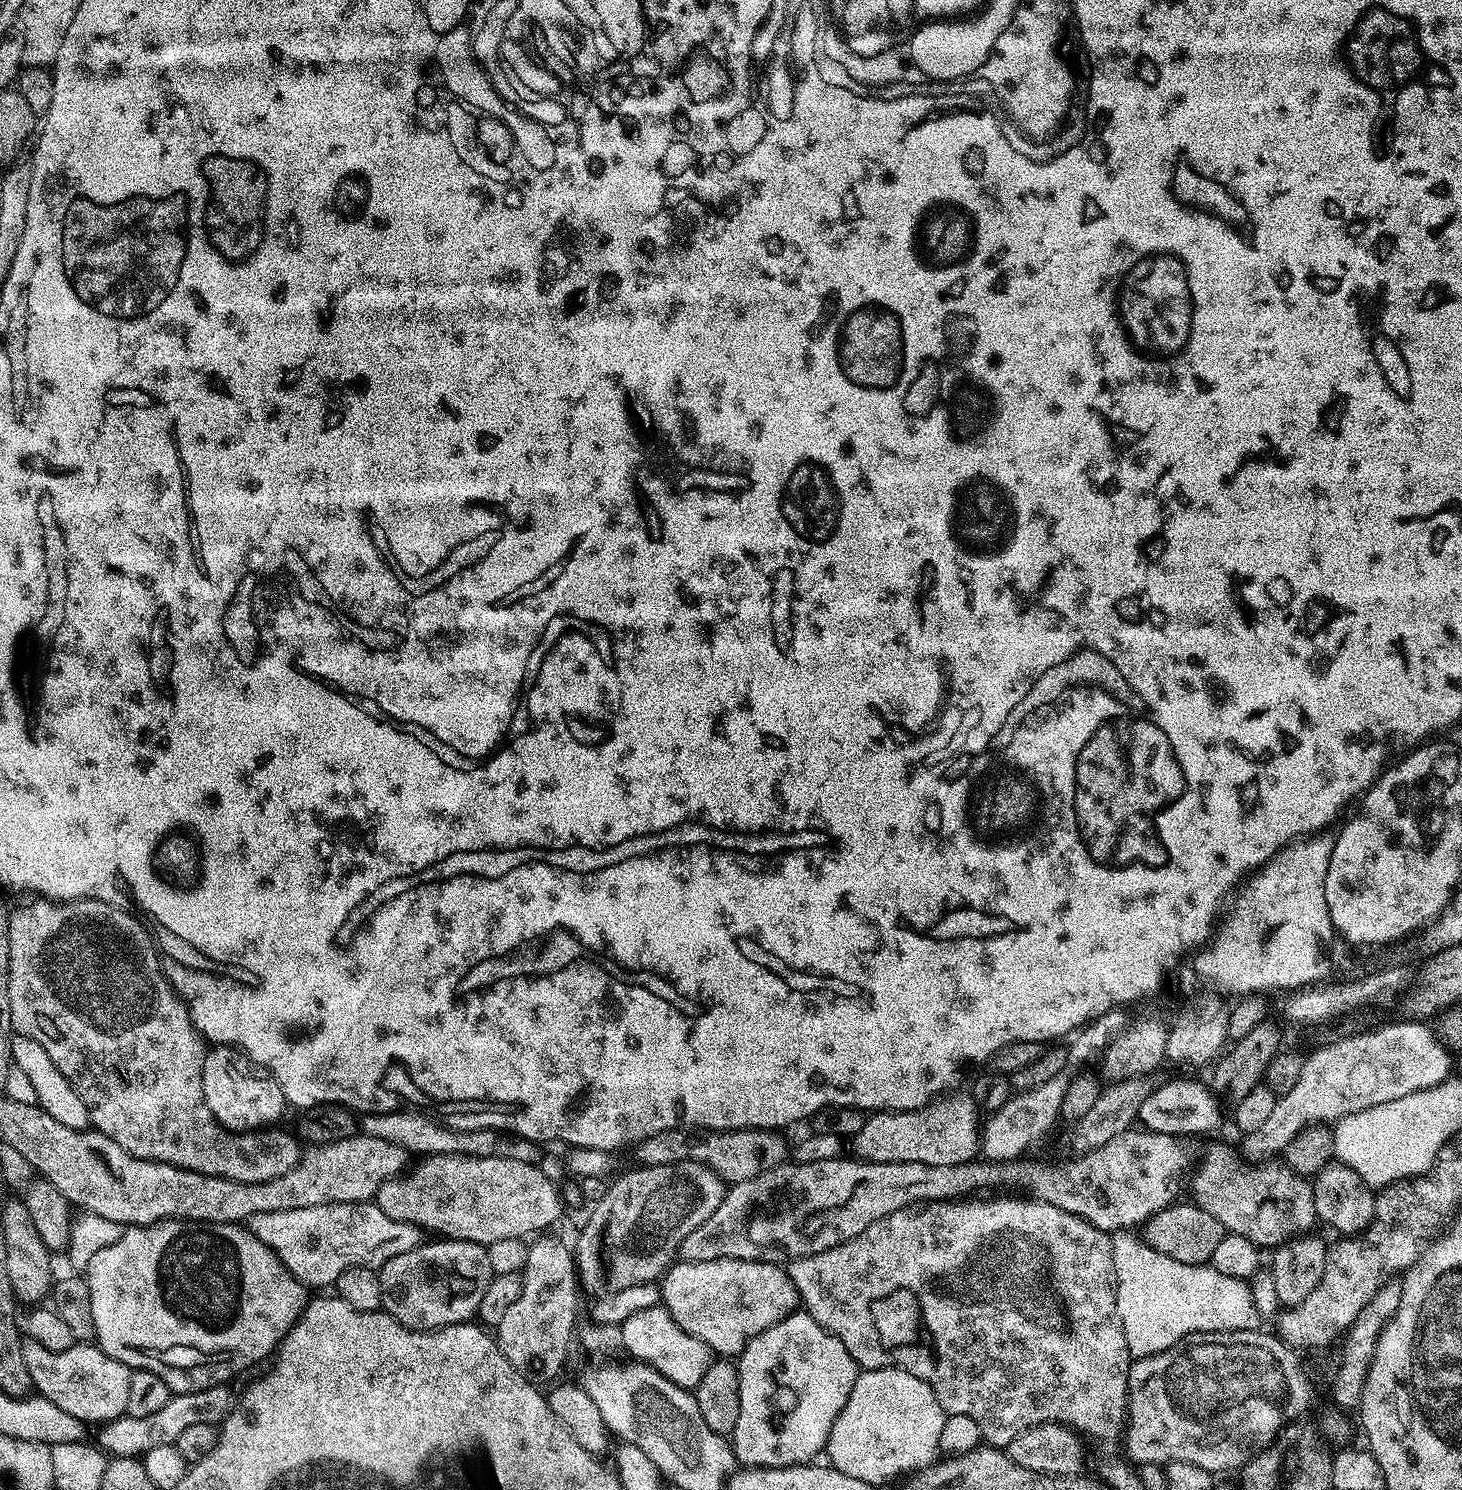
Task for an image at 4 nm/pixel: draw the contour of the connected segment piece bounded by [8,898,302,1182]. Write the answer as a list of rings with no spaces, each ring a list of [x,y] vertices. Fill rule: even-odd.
[[[39,899],[30,908],[24,909],[14,918],[14,943],[11,945],[12,961],[8,967],[8,989],[10,990],[10,1018],[12,1027],[26,1038],[34,1038],[50,1054],[54,1066],[58,1066],[62,1078],[74,1086],[78,1098],[88,1111],[89,1125],[95,1131],[106,1134],[106,1138],[114,1138],[122,1150],[131,1156],[143,1160],[153,1160],[163,1164],[173,1164],[186,1170],[194,1170],[198,1174],[210,1174],[218,1178],[226,1178],[234,1182],[270,1182],[270,1178],[282,1178],[294,1166],[298,1166],[302,1155],[302,1144],[291,1131],[279,1132],[279,1127],[272,1126],[267,1130],[255,1132],[227,1131],[210,1114],[210,1106],[206,1106],[206,1098],[202,1094],[202,1066],[206,1055],[206,1041],[192,1025],[183,1000],[170,987],[169,981],[152,973],[152,940],[148,932],[132,920],[132,916],[111,903],[102,900],[75,900],[73,902],[51,902]]]

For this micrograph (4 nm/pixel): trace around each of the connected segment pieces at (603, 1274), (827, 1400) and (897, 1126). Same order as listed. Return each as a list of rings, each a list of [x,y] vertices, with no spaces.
[[[693,1160],[634,1168],[619,1173],[609,1183],[606,1195],[591,1205],[587,1213],[588,1221],[585,1222],[576,1244],[574,1243],[578,1284],[583,1291],[585,1288],[589,1292],[589,1297],[618,1294],[620,1290],[627,1290],[630,1286],[659,1281],[683,1249],[686,1234],[702,1226],[702,1222],[706,1222],[706,1218],[710,1218],[710,1214],[718,1210],[726,1191],[726,1185],[718,1174],[714,1174],[705,1164]]]
[[[803,1310],[758,1334],[740,1351],[736,1364],[740,1413],[730,1437],[737,1461],[746,1468],[789,1468],[815,1461],[828,1447],[828,1435],[858,1375],[850,1350]]]
[[[952,1094],[947,1098],[938,1098],[934,1100],[932,1103],[927,1104],[925,1108],[916,1108],[913,1112],[890,1112],[887,1110],[876,1110],[871,1113],[865,1119],[864,1125],[862,1126],[862,1130],[858,1130],[858,1134],[854,1134],[850,1138],[850,1144],[852,1144],[852,1152],[851,1155],[855,1157],[857,1160],[864,1160],[867,1164],[878,1164],[880,1162],[922,1162],[926,1166],[954,1166],[955,1164],[965,1165],[969,1163],[973,1159],[972,1156],[977,1155],[978,1147],[981,1145],[981,1133],[978,1129],[978,1120],[976,1124],[976,1116],[978,1117],[978,1109],[976,1104],[973,1102],[971,1095],[964,1094],[964,1096],[956,1096],[960,1094]]]

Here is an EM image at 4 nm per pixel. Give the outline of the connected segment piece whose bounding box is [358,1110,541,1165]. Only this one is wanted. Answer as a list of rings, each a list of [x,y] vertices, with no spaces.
[[[401,1110],[399,1112],[374,1112],[359,1117],[358,1128],[365,1136],[382,1138],[394,1142],[417,1157],[429,1156],[505,1156],[518,1162],[539,1165],[541,1145],[535,1140],[524,1140],[521,1136],[501,1135],[488,1128],[473,1127],[468,1132],[455,1132],[452,1128],[443,1128],[439,1119],[419,1110]]]

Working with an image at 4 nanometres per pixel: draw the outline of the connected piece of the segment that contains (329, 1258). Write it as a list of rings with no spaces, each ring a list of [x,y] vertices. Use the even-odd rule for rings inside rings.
[[[375,1202],[362,1204],[323,1204],[322,1206],[306,1206],[302,1210],[274,1210],[266,1214],[254,1214],[246,1222],[247,1231],[261,1240],[276,1257],[284,1263],[286,1270],[296,1280],[300,1280],[309,1289],[324,1290],[335,1285],[338,1274],[350,1266],[366,1266],[380,1269],[390,1258],[398,1254],[406,1254],[406,1250],[414,1250],[422,1242],[421,1229],[412,1224],[398,1222],[390,1218],[390,1214],[382,1214]]]

